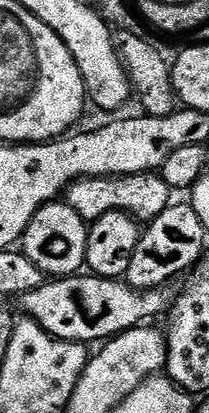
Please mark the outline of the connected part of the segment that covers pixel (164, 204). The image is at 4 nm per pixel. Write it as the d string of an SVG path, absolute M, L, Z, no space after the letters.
M162 174L146 175L109 175L105 179L79 179L65 192L65 201L89 225L96 219L105 217L105 213L123 211L140 221L157 218L173 202L173 189L163 180Z

